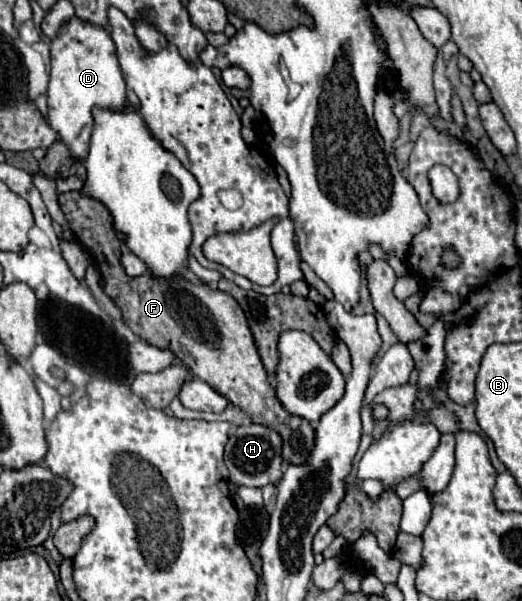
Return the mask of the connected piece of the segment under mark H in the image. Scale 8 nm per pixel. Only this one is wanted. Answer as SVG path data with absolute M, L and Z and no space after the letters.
M244 424L228 438L224 464L236 486L262 488L266 484L276 484L282 478L282 436L264 424Z

